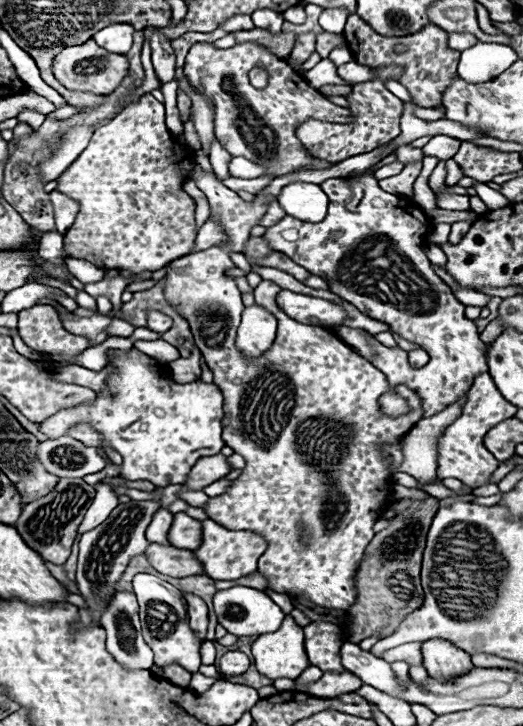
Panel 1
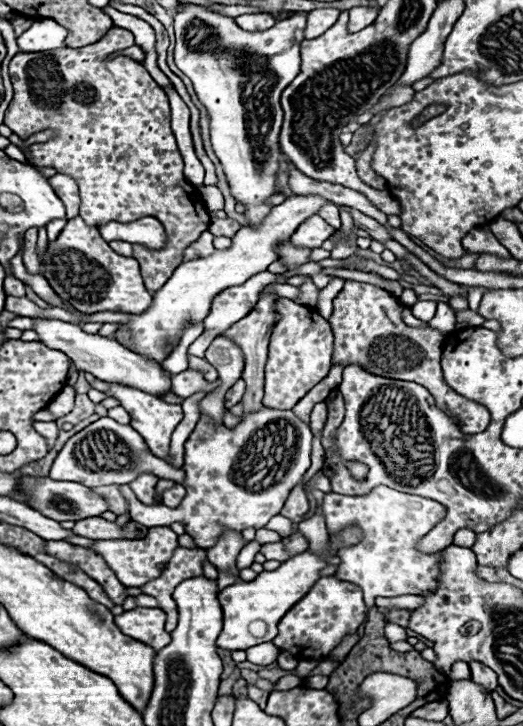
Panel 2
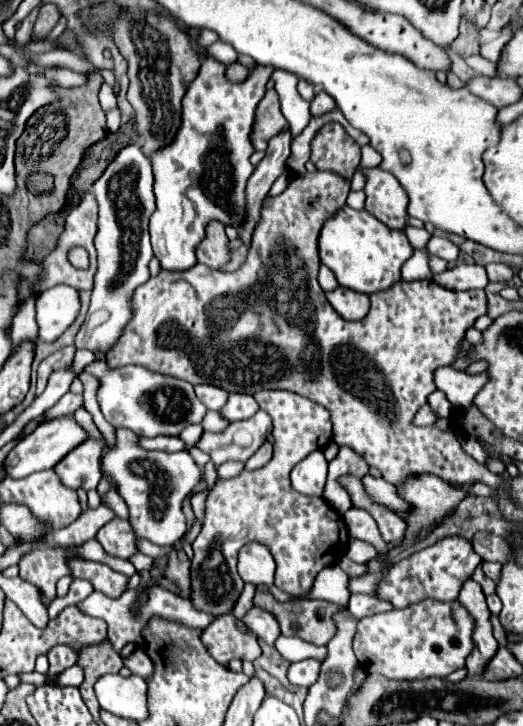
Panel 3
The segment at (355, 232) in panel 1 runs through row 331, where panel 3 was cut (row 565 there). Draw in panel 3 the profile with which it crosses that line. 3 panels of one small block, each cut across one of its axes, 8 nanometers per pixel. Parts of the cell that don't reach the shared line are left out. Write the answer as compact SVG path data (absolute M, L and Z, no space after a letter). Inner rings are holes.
M446 536L438 540L434 546L414 552L412 556L392 564L384 578L378 582L376 598L390 602L394 608L404 608L406 604L414 604L422 598L456 600L462 584L472 576L474 568L480 562L482 558L474 552L470 540L462 536Z

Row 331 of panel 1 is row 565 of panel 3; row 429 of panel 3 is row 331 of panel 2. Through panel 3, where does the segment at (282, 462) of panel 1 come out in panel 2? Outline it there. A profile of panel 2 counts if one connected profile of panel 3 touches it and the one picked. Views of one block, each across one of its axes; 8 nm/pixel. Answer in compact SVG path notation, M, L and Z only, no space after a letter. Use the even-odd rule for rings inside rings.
M278 298L276 310L280 320L275 323L270 337L262 404L274 410L292 410L294 404L330 370L334 338L328 320L318 312L314 318L314 310L308 306L300 306L288 298Z

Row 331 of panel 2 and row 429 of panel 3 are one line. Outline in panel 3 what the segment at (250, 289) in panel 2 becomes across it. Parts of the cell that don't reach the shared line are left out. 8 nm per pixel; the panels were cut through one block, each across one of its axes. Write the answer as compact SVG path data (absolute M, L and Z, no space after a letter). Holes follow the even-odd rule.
M208 412L202 420L202 428L206 432L224 432L228 428L228 420L220 412Z

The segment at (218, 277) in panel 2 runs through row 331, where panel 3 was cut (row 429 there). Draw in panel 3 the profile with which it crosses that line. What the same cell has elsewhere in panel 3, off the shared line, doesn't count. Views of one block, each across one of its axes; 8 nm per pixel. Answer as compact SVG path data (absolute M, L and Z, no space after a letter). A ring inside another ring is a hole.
M95 353L96 362L86 366L84 370L98 376L100 388L98 388L98 404L104 414L104 418L114 428L128 428L136 436L178 436L186 426L200 424L206 416L206 406L198 400L194 394L194 386L186 380L178 380L172 376L160 376L156 372L150 372L142 366L130 366L130 382L128 378L128 366L110 370L106 366L105 355Z

